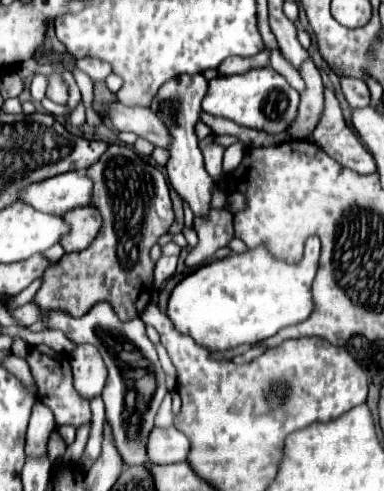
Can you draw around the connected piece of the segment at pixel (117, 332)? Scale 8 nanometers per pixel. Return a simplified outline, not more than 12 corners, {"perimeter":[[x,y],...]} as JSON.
{"perimeter":[[109,302],[49,328],[93,344],[105,418],[125,466],[147,460],[165,372],[143,320]]}

